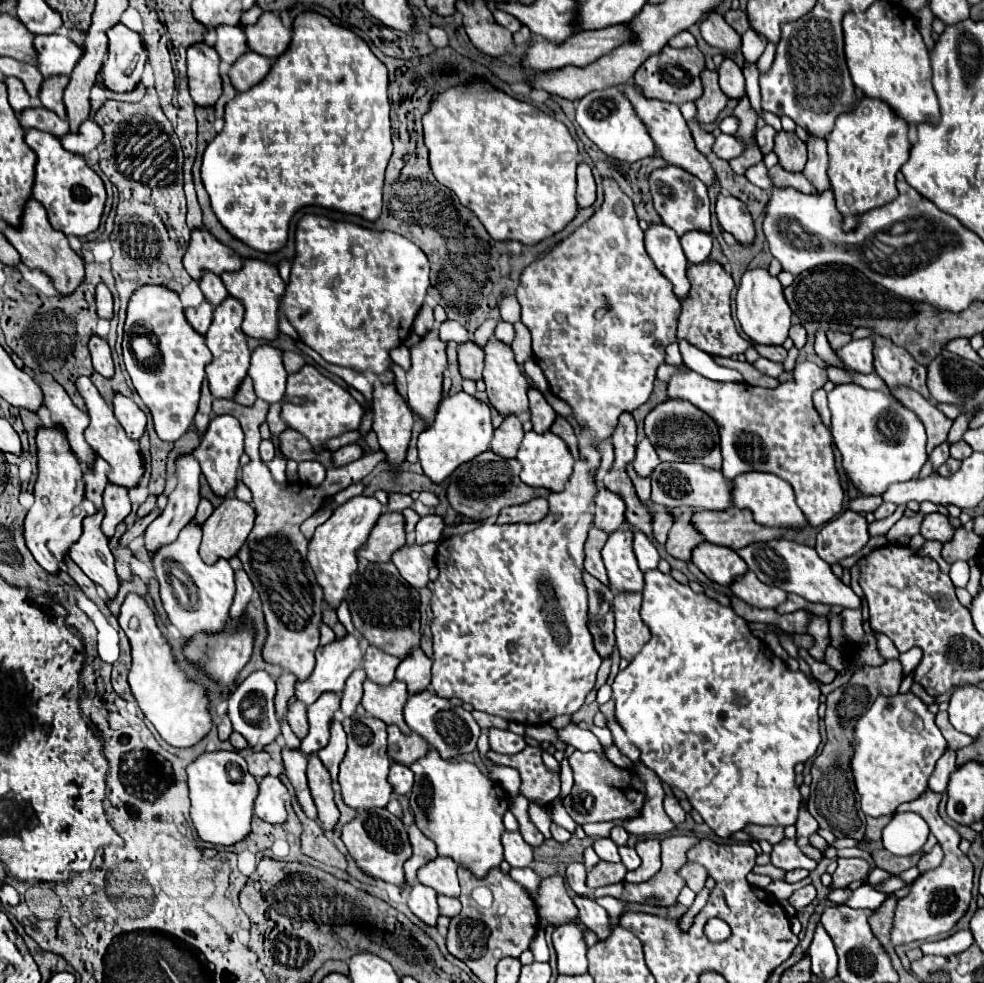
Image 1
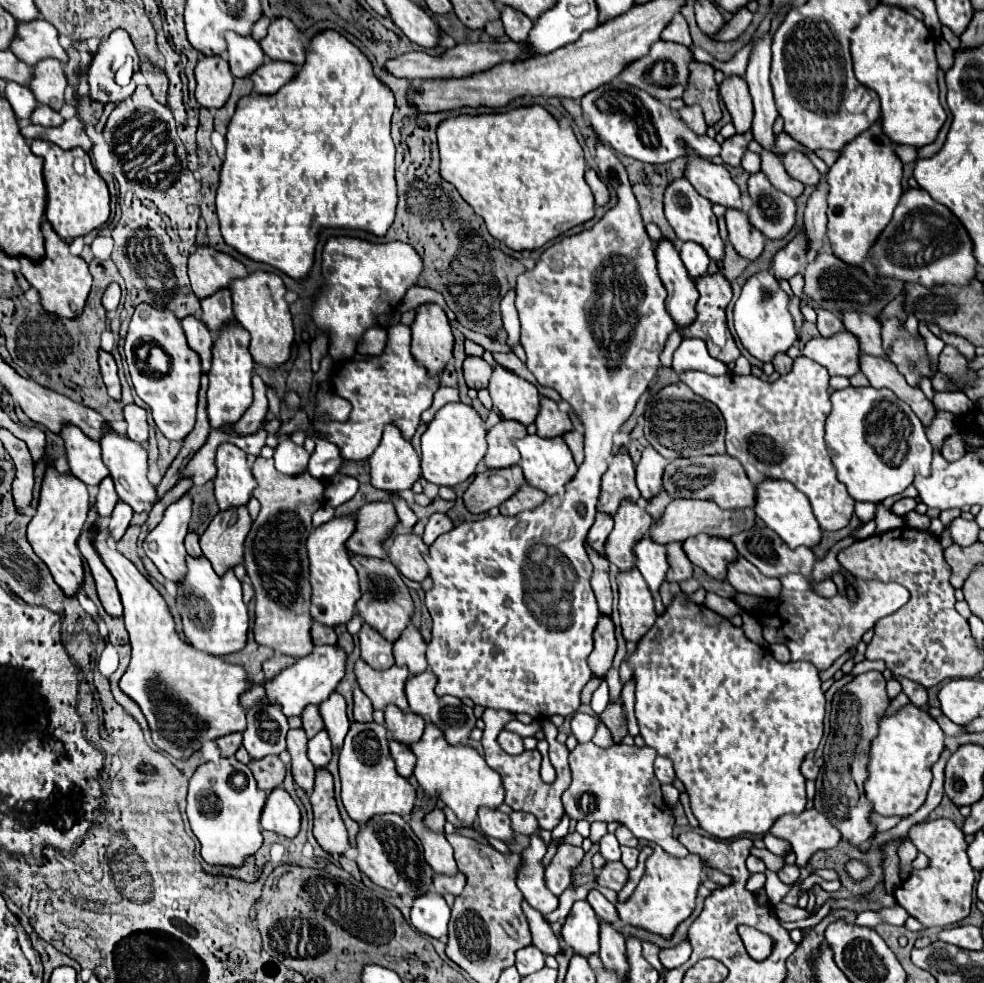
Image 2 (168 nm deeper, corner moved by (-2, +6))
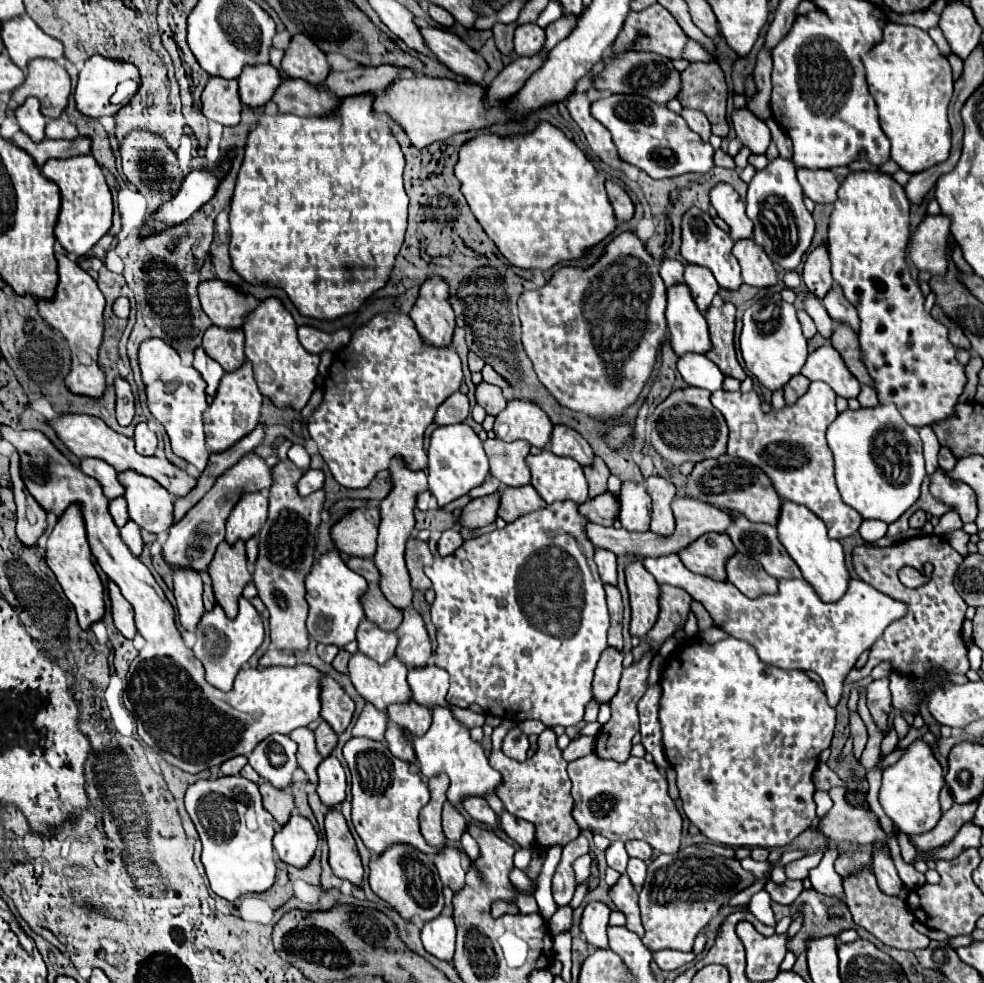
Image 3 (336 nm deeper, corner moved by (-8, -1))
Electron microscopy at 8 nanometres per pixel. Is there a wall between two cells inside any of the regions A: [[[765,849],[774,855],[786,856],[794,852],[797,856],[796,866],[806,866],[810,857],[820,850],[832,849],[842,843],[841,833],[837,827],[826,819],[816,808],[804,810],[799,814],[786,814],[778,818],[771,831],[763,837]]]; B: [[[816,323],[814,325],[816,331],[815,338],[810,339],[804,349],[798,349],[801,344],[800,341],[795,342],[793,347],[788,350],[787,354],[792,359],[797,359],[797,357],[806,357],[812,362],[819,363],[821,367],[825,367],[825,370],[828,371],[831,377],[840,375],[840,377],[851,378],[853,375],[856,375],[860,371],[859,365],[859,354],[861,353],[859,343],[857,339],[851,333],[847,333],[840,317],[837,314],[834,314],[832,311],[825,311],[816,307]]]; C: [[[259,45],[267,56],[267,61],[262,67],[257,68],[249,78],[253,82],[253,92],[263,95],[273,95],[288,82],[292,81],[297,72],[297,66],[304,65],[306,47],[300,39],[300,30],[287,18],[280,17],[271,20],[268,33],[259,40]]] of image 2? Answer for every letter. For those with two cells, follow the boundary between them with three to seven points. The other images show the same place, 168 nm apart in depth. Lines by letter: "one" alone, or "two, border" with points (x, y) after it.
A: two, border (769, 833), (771, 832), (780, 838), (784, 838), (790, 844), (792, 851)
B: two, border (845, 330), (835, 332), (829, 336), (816, 334)
C: two, border (267, 58), (286, 60), (296, 66)

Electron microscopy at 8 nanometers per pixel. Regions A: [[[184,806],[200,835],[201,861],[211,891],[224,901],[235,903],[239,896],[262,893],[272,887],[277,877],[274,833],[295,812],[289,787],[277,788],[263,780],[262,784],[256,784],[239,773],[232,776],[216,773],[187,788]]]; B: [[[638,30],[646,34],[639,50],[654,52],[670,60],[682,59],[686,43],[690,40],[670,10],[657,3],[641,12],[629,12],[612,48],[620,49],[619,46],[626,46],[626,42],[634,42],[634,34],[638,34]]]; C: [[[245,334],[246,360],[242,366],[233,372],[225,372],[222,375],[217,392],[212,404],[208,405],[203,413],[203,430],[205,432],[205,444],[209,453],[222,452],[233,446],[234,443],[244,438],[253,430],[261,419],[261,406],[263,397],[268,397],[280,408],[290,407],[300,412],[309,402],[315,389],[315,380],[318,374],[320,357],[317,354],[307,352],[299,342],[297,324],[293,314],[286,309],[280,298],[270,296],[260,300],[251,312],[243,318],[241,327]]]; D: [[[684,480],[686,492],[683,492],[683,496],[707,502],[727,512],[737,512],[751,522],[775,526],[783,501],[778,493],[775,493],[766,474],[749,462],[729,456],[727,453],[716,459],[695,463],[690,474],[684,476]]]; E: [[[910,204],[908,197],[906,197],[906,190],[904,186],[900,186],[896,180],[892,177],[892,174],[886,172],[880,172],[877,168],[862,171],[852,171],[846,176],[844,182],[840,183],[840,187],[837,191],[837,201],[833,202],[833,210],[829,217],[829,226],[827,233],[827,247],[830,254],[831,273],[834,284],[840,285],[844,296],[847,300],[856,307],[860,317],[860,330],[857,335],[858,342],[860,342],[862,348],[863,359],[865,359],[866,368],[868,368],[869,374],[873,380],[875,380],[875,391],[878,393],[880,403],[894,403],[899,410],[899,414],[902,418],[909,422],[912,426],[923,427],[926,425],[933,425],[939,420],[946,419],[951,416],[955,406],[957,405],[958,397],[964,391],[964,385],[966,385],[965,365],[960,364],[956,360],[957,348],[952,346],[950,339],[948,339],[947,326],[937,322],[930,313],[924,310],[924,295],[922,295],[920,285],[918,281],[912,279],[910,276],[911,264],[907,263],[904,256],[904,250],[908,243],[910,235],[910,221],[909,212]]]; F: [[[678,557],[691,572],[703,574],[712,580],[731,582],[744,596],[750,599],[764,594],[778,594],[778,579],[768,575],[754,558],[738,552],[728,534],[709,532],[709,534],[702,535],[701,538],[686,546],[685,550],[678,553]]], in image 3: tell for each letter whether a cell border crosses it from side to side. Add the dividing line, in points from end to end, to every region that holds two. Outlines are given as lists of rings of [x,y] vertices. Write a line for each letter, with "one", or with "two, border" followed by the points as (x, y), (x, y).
A: two, border (259, 784), (258, 791), (265, 809), (278, 825)
B: one
C: two, border (246, 359), (251, 363), (257, 388), (263, 396)
D: one
E: one
F: two, border (736, 550), (725, 562), (727, 580)

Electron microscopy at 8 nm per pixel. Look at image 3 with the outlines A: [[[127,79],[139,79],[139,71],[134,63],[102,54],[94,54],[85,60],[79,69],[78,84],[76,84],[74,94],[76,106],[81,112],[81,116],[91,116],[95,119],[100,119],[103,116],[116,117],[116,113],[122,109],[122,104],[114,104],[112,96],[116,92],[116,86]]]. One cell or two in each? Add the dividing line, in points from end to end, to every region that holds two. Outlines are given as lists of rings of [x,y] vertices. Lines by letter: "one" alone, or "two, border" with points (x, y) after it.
A: one

